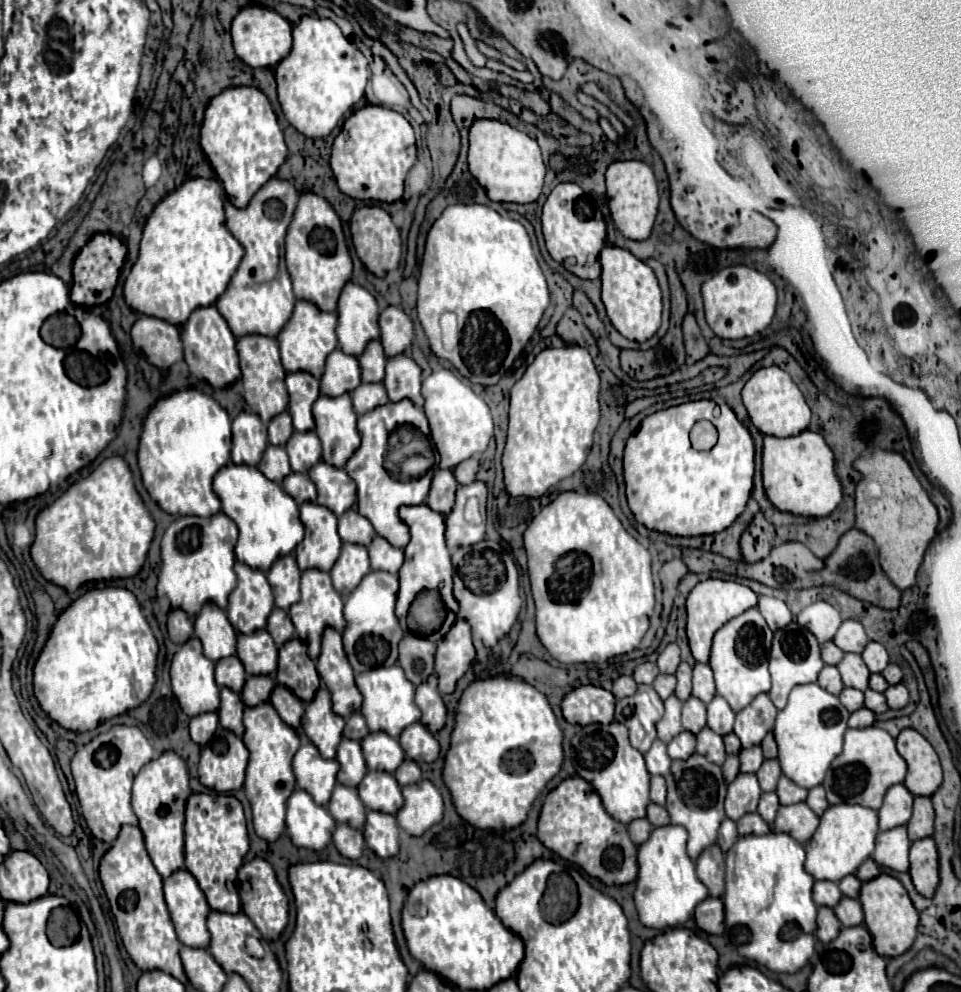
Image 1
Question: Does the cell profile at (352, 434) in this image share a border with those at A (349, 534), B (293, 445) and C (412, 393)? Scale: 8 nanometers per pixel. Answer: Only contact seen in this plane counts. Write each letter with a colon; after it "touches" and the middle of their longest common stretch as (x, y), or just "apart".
A: apart
B: touches (320, 443)
C: apart

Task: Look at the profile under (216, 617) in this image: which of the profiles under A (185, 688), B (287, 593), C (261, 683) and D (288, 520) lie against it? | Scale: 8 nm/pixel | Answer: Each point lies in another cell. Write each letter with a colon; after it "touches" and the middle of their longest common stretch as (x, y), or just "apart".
A: touches (203, 650)
B: apart
C: apart
D: apart

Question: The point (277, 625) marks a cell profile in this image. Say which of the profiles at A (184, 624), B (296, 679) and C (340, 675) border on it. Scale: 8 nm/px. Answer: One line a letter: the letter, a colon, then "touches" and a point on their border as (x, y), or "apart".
A: apart
B: touches (286, 641)
C: apart

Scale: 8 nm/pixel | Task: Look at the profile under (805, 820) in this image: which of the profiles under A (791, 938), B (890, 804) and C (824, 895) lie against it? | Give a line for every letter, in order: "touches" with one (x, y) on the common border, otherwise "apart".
A: touches (789, 835)
B: apart
C: apart

